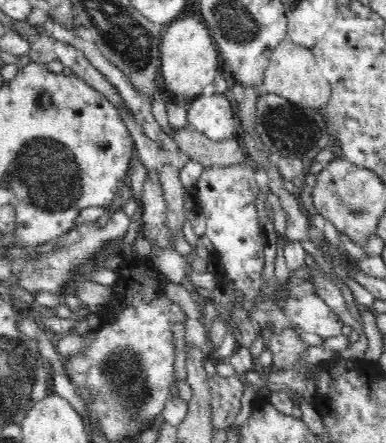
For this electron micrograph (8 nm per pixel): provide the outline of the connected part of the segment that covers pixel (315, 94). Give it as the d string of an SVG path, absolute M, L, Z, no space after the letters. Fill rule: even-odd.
M288 36L272 50L268 66L262 70L262 85L264 92L273 92L294 104L304 104L318 110L330 101L331 96L331 86L323 78L313 52L305 46L296 44Z

